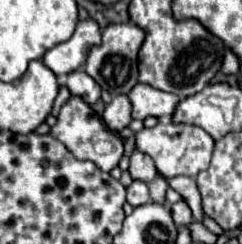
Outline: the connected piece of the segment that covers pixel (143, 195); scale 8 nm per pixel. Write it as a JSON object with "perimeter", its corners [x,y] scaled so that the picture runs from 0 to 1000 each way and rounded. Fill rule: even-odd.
{"perimeter":[[[558,738],[558,746],[525,770],[525,828],[533,828],[541,844],[583,844],[583,836],[599,836],[599,828],[616,828],[616,820],[624,820],[624,811],[616,811],[616,770],[607,770],[599,746]]]}

